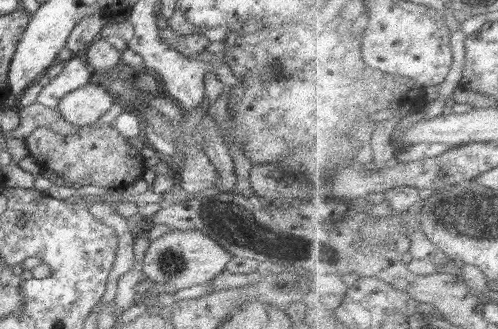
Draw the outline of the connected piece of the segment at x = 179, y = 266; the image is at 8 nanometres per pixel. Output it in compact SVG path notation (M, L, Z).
M201 230L170 231L150 242L142 262L144 278L155 280L161 285L172 284L175 290L189 288L197 284L205 284L225 271L227 262L233 255L210 235Z

